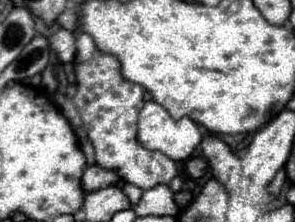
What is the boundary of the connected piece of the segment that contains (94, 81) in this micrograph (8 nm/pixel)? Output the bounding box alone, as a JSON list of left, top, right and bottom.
[74,32,176,190]

